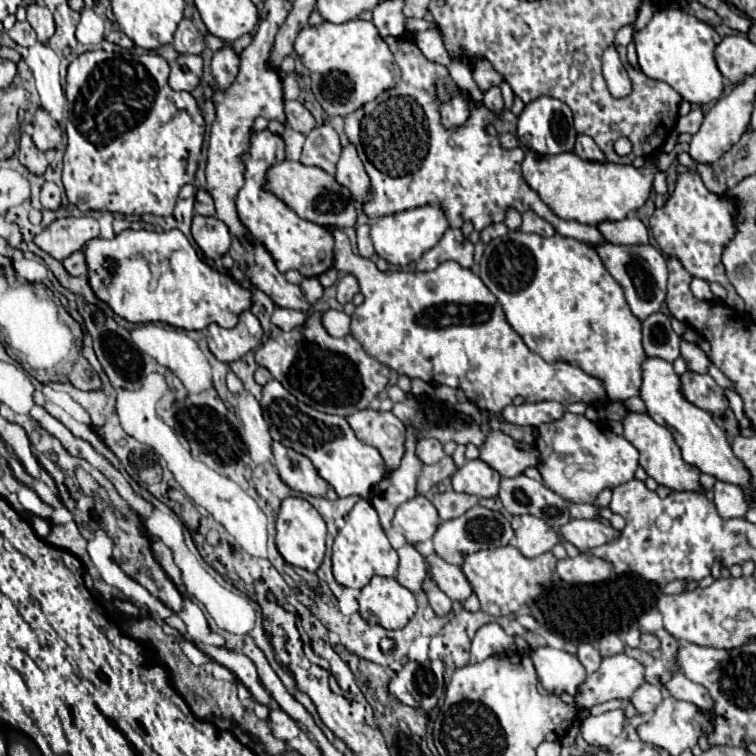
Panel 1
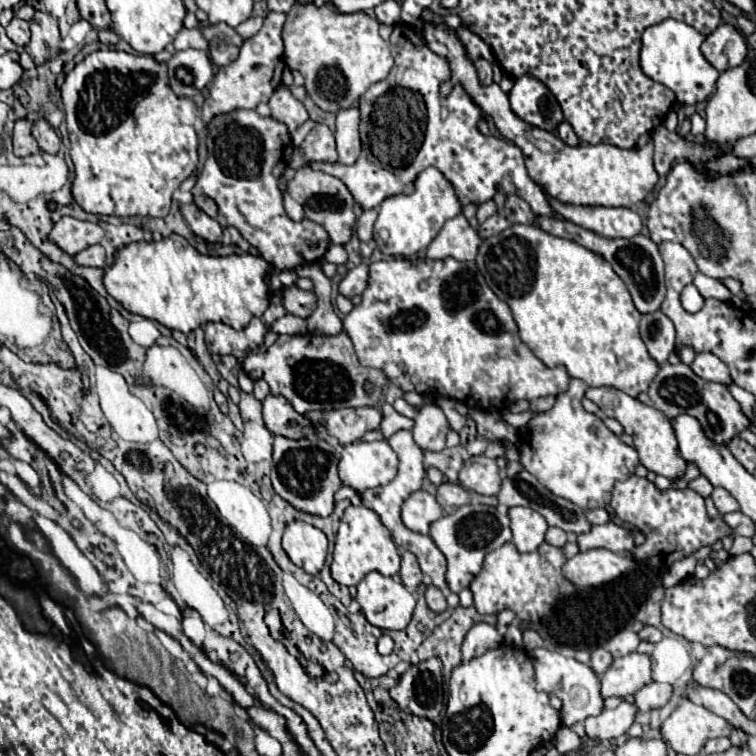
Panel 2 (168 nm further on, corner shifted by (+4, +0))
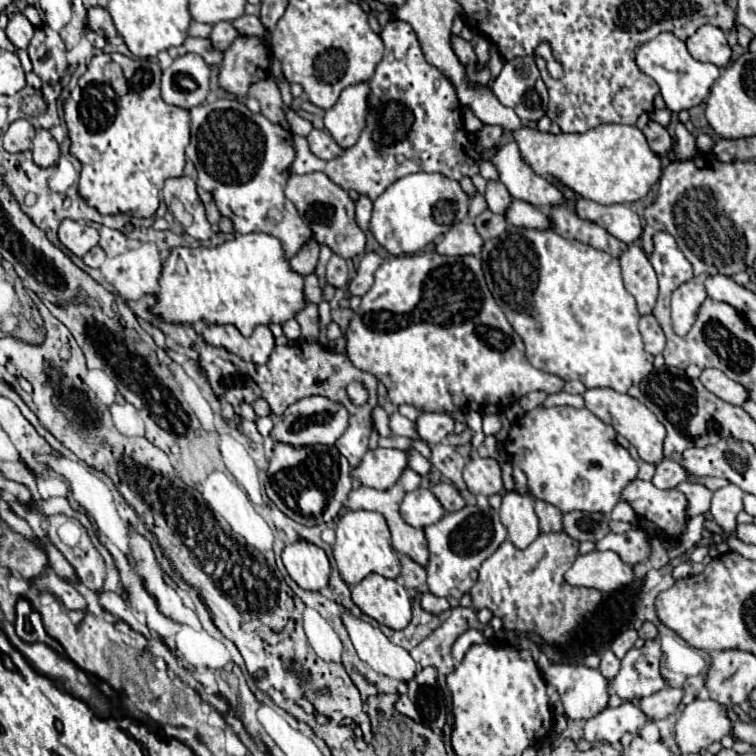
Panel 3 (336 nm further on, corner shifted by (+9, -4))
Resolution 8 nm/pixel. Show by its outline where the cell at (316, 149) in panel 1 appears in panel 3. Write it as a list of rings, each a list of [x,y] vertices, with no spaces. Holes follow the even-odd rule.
[[[312,130],[308,134],[308,144],[314,156],[322,158],[322,160],[332,160],[338,158],[338,154],[342,154],[344,150],[334,142],[334,138],[330,138],[330,134],[326,130]]]

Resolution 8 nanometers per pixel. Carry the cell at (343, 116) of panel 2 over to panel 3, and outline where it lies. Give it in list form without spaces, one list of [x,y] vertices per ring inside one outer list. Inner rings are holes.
[[[368,82],[362,86],[348,86],[338,102],[326,110],[324,124],[326,130],[332,134],[332,138],[338,142],[340,148],[350,148],[358,142],[358,136],[364,126],[366,118],[366,98],[368,98]]]

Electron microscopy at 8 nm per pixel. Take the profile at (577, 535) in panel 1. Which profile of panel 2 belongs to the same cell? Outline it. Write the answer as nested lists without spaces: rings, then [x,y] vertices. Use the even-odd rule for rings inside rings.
[[[615,522],[593,526],[591,532],[577,536],[581,550],[593,550],[593,548],[607,548],[617,554],[627,554],[635,548],[635,540],[629,528],[623,528]]]

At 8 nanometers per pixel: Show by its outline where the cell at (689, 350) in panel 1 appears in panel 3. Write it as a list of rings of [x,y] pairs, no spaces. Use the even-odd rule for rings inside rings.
[[[706,368],[702,370],[700,374],[700,382],[712,392],[716,394],[718,398],[730,402],[730,404],[736,404],[736,406],[742,406],[742,402],[748,398],[744,386],[740,386],[738,382],[730,380],[722,370],[716,370],[716,368]]]

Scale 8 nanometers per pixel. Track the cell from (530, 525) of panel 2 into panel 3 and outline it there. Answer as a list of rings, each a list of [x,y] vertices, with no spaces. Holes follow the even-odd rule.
[[[506,492],[500,506],[500,520],[508,530],[508,540],[524,550],[530,542],[538,538],[538,516],[534,514],[534,500],[516,494]]]

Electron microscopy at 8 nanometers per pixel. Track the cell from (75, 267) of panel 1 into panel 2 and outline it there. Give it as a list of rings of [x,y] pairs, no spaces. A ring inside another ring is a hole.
[[[99,244],[89,246],[75,256],[75,262],[79,266],[99,266],[101,268],[101,266],[105,266],[105,248]]]

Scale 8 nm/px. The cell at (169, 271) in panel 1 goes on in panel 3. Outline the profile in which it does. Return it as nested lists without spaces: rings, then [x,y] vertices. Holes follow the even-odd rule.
[[[244,234],[216,248],[172,248],[170,256],[162,264],[158,280],[160,290],[152,312],[168,324],[192,326],[198,320],[206,320],[208,324],[232,324],[242,332],[242,336],[250,336],[258,324],[282,324],[294,318],[294,314],[304,306],[302,282],[304,278],[290,270],[278,238],[268,234]]]

